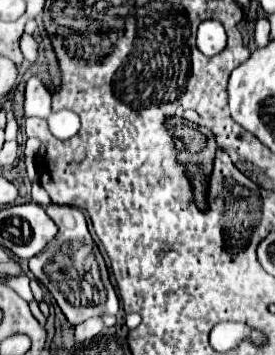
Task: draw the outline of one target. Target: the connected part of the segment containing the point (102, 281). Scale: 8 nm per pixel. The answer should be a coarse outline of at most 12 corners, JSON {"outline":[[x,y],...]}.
{"outline":[[77,207],[29,271],[71,325],[117,315],[103,255]]}

